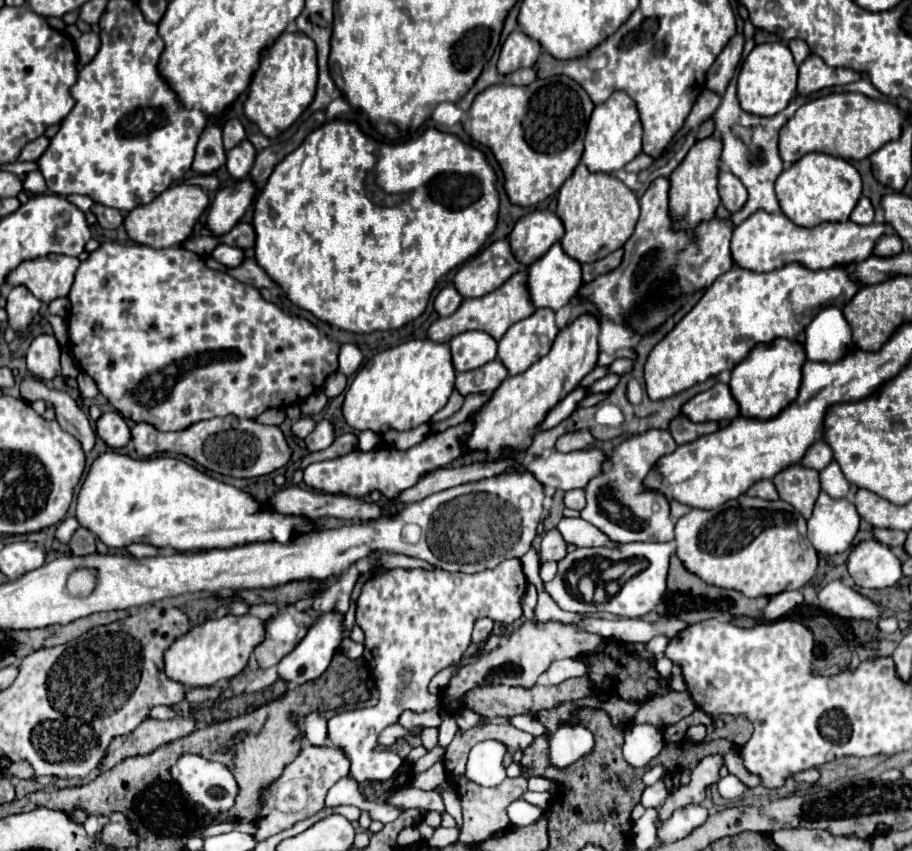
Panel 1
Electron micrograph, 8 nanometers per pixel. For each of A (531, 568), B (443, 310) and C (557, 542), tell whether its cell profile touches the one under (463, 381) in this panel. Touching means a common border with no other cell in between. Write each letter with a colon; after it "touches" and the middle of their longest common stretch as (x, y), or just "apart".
A: apart
B: apart
C: apart

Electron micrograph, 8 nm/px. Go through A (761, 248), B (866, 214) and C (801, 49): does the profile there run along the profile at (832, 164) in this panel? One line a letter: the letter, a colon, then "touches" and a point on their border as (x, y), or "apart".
A: touches (812, 226)
B: touches (854, 206)
C: apart

